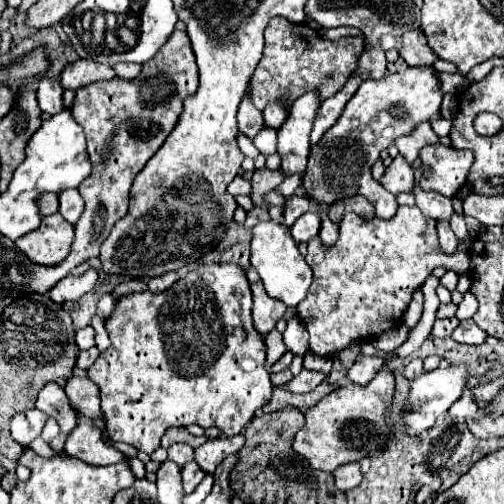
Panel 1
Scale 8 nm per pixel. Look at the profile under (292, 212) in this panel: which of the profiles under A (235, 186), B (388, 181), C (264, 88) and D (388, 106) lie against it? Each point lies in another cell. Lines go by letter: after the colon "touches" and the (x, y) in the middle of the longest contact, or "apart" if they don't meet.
A: apart
B: apart
C: apart
D: touches (307, 193)

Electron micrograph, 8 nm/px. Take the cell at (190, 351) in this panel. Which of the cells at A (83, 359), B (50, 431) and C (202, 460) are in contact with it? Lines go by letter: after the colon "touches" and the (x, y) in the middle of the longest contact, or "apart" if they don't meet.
A: touches (94, 361)
B: apart
C: touches (231, 436)

